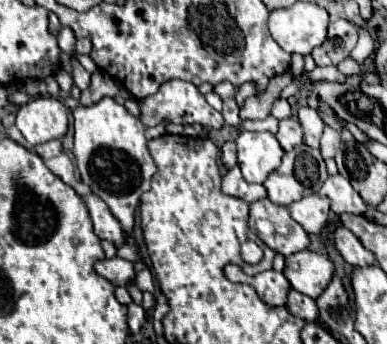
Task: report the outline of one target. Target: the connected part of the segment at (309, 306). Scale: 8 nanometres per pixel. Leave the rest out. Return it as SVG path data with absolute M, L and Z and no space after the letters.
M291 291L291 293L289 293L287 309L289 309L291 315L301 317L301 319L305 319L305 321L309 321L309 323L311 323L311 321L317 321L317 315L319 315L315 301L313 301L311 297L299 293L299 291Z

